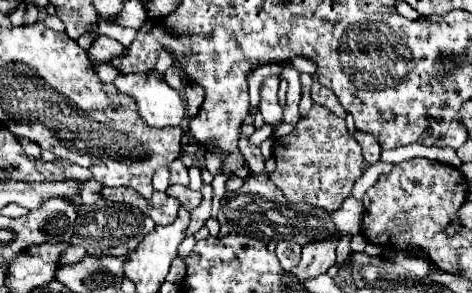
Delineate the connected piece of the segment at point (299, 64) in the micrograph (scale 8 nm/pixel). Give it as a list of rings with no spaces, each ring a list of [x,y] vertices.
[[[293,58],[293,60],[291,60],[291,66],[293,66],[295,70],[299,70],[301,74],[303,74],[303,72],[315,74],[315,62],[309,60],[309,58]]]

